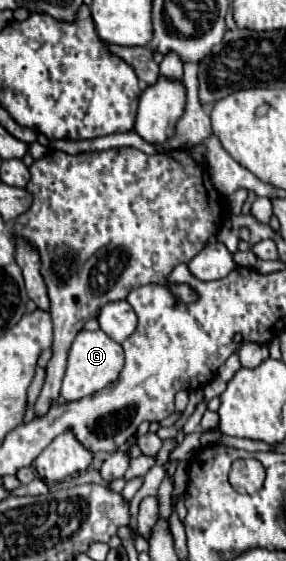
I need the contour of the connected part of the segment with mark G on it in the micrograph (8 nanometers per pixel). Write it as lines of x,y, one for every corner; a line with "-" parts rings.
82,330
82,332
78,332
78,336
72,342
72,348
68,352
68,368
66,368
60,396
68,402
90,396
102,388
106,388
108,384
112,384
118,378
122,366
124,366
124,350
118,342
110,340
102,330
96,330
96,332

